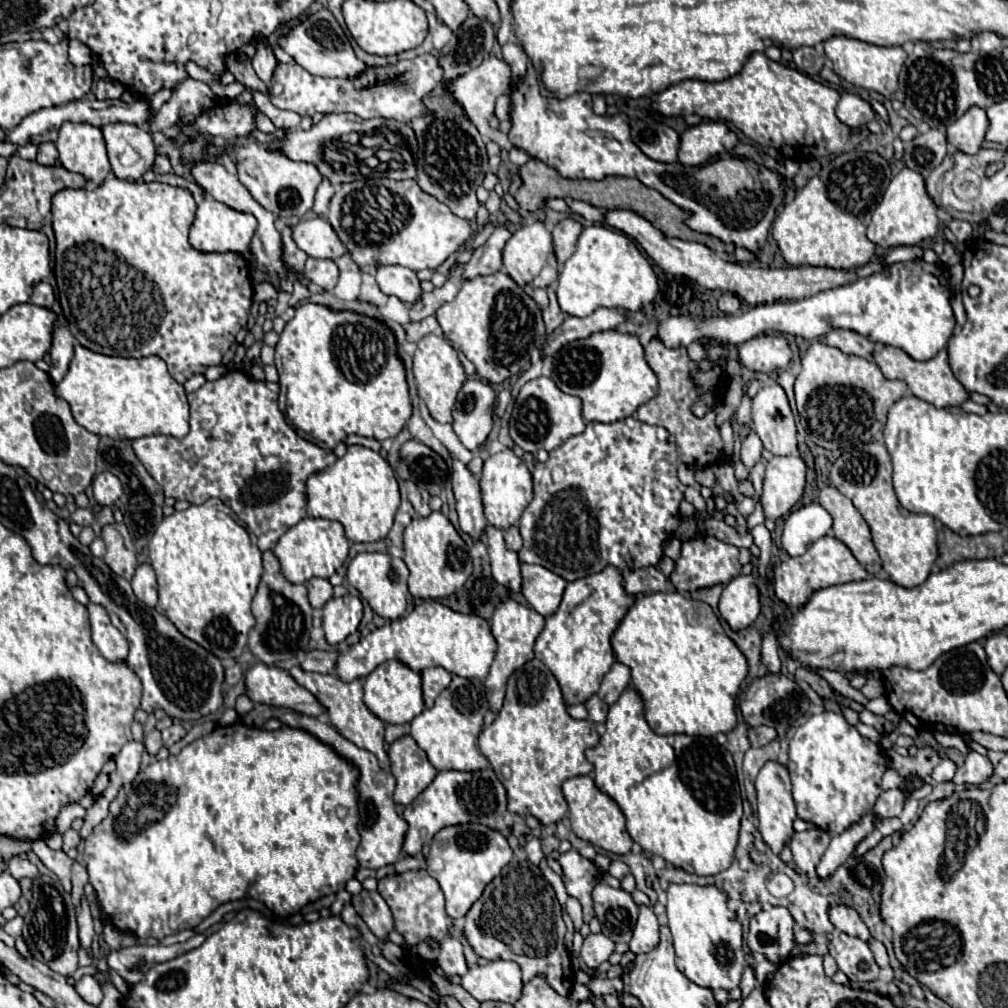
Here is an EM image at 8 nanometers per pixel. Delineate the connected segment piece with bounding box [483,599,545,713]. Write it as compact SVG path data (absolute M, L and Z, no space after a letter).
M513 599L501 603L495 609L493 619L491 619L491 633L493 633L495 641L497 641L497 651L495 651L495 661L493 661L491 669L489 669L489 675L483 681L483 685L487 687L489 709L493 713L501 711L503 697L505 697L505 683L507 683L509 675L515 669L519 669L521 665L525 665L529 659L533 659L533 643L535 643L539 631L543 629L543 623L545 623L545 619L537 611L533 611L531 607L523 607Z

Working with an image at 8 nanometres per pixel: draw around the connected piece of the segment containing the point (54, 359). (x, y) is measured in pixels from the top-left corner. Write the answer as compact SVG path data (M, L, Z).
M55 323L55 331L53 331L53 343L51 343L51 369L49 369L49 377L59 383L63 379L63 375L67 373L69 361L73 357L73 335L67 331L65 325Z

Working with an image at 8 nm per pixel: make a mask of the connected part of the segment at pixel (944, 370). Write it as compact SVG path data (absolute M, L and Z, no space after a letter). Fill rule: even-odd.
M881 345L871 355L871 361L875 361L879 365L881 373L887 379L905 381L915 397L933 403L935 407L953 407L953 405L961 405L967 399L967 391L963 389L963 385L951 373L951 367L947 363L947 351L941 351L939 355L935 355L929 361L915 361L903 349L897 349L897 347L891 347L891 345Z

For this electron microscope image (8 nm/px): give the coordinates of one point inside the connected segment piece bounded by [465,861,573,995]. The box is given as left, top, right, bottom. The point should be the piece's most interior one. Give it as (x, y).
(529, 929)

